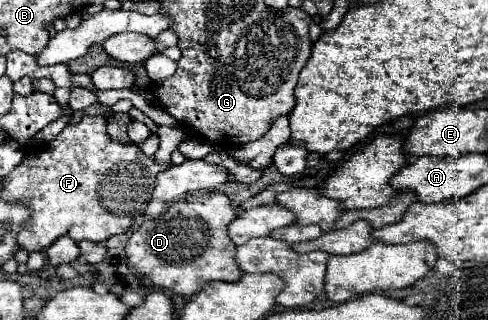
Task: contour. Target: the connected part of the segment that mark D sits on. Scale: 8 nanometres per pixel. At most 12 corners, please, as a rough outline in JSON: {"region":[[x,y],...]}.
{"region":[[222,193],[176,201],[126,243],[146,285],[236,281]]}

